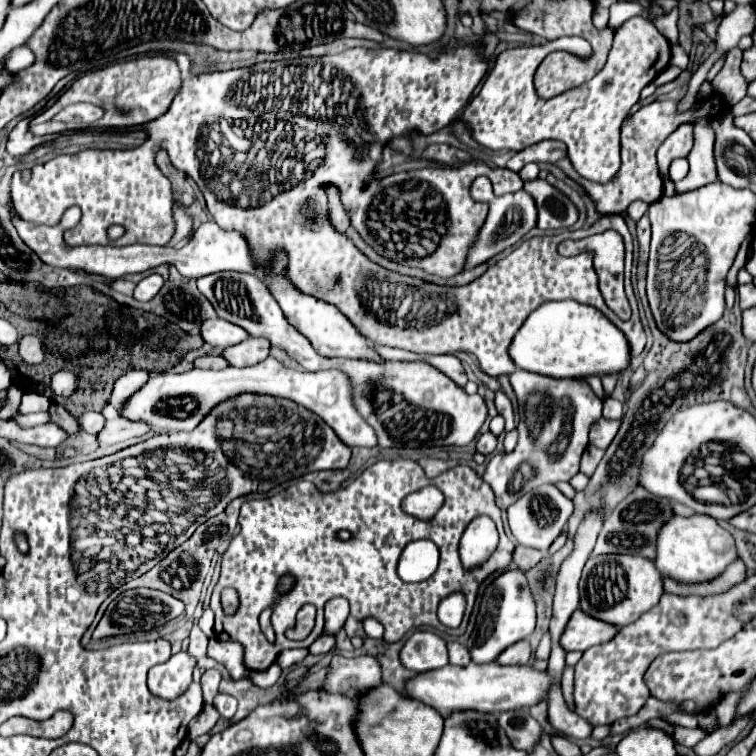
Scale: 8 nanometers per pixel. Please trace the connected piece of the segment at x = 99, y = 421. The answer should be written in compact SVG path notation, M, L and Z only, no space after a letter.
M84 413L84 415L80 417L82 431L94 433L94 435L98 435L98 433L104 429L104 423L106 423L106 419L104 419L102 413Z

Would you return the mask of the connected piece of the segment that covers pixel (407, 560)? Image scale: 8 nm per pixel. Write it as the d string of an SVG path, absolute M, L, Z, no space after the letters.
M412 541L404 547L398 561L398 577L406 583L420 583L434 575L438 567L438 549L432 541Z

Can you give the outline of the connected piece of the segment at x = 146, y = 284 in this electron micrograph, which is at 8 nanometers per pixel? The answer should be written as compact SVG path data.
M152 273L148 275L148 277L144 277L138 285L136 285L136 289L134 289L134 299L138 299L138 301L150 301L152 297L155 297L165 281L157 273Z

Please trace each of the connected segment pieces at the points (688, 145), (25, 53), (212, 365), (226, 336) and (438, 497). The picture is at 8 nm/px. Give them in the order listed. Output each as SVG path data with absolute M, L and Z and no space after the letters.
M684 123L658 147L658 167L664 177L668 177L670 161L676 157L686 157L688 149L692 149L692 125Z
M22 45L22 47L16 47L12 53L8 53L8 61L6 61L6 67L8 69L14 69L14 71L22 71L26 67L30 67L34 63L34 53Z
M206 355L206 357L198 357L194 365L200 369L224 369L228 367L228 361L222 355Z
M224 319L204 321L204 325L200 327L200 333L202 333L202 337L204 337L204 341L208 345L218 347L218 349L232 347L232 345L236 345L236 343L240 343L240 341L250 337L244 329L232 325L228 321L224 321Z
M424 487L416 493L410 493L404 501L402 501L402 509L418 519L432 519L438 509L442 507L444 503L444 495L436 489L436 487Z

